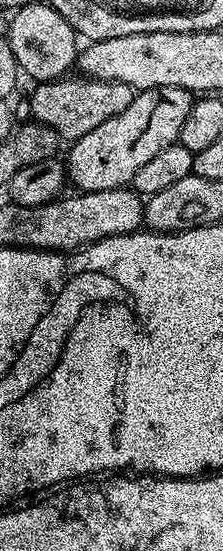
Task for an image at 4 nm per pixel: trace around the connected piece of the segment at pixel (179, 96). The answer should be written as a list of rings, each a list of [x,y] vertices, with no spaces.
[[[156,87],[155,89],[141,90],[132,99],[131,105],[126,110],[120,111],[120,115],[112,115],[112,119],[100,123],[100,127],[88,131],[88,135],[84,135],[69,146],[70,154],[64,157],[69,184],[71,186],[74,184],[75,190],[83,193],[108,191],[129,186],[134,180],[136,171],[140,171],[140,167],[144,167],[144,163],[149,163],[159,151],[164,151],[164,147],[177,142],[180,127],[184,127],[184,119],[188,119],[188,111],[194,103],[195,98],[189,89]]]

